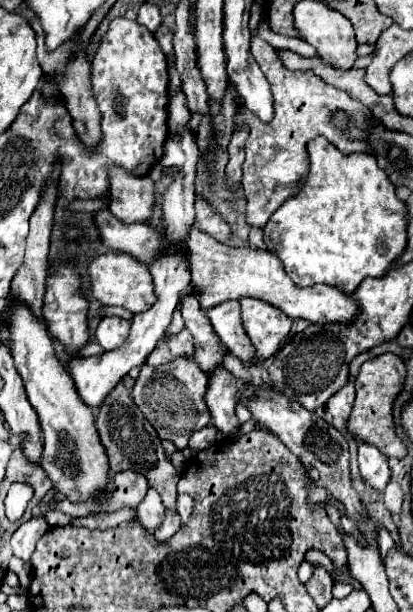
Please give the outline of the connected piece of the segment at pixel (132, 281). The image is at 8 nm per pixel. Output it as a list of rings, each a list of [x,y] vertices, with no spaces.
[[[126,253],[98,255],[88,265],[88,277],[90,277],[90,293],[102,305],[120,305],[132,313],[142,313],[152,305],[152,301],[156,301],[152,293],[154,285],[150,271]]]

